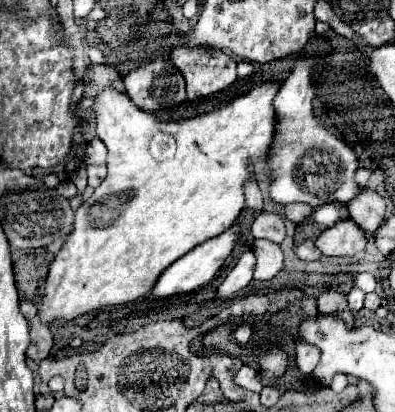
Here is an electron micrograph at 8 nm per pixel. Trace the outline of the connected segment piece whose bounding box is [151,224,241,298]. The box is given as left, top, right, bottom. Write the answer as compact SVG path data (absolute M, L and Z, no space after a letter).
M233 224L229 230L225 230L223 234L199 244L197 248L193 248L191 252L187 252L183 258L179 258L177 262L173 262L169 268L165 268L165 272L161 272L161 276L157 278L155 286L151 288L151 296L155 298L169 298L173 294L185 294L185 292L193 292L205 284L209 284L213 280L213 276L217 274L217 270L223 266L223 262L227 260L227 256L231 254L235 240L239 236L241 228L239 224Z

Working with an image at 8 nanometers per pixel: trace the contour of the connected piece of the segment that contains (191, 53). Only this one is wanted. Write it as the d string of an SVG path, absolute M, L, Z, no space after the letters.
M173 48L169 62L177 66L187 84L187 98L207 98L231 86L237 62L215 48Z

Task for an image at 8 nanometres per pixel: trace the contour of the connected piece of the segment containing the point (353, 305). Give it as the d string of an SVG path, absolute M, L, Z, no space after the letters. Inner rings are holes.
M353 288L353 290L347 294L349 310L351 310L353 314L357 314L357 312L363 308L363 298L365 298L365 292L361 292L359 288Z

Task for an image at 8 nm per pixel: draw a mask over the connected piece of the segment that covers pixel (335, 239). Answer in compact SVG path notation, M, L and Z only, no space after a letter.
M339 220L335 226L327 228L317 240L315 246L325 256L355 256L367 246L367 236L357 228L357 224L347 220Z

